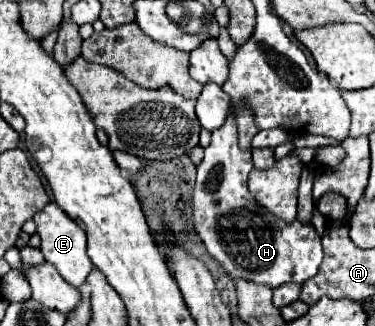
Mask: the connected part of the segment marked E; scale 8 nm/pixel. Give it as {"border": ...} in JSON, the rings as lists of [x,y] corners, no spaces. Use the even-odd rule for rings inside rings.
{"border":[[[53,201],[45,205],[41,211],[37,211],[33,221],[37,223],[37,233],[41,237],[41,251],[45,261],[51,263],[65,277],[67,283],[71,283],[73,287],[81,287],[89,271],[93,269],[91,259],[85,253],[85,231],[77,223],[73,223],[73,219],[69,219],[69,215],[65,215],[61,207],[57,207],[57,203]]]}

